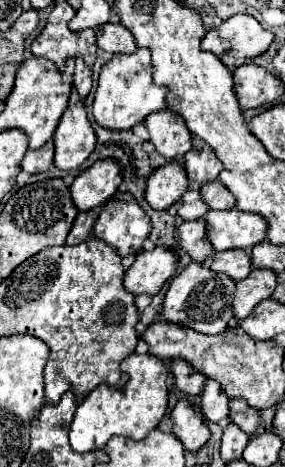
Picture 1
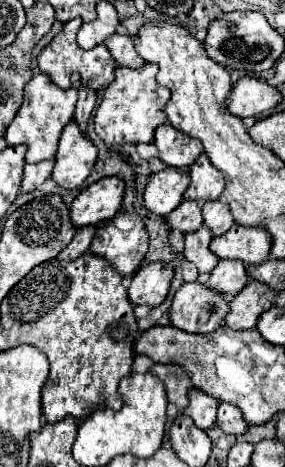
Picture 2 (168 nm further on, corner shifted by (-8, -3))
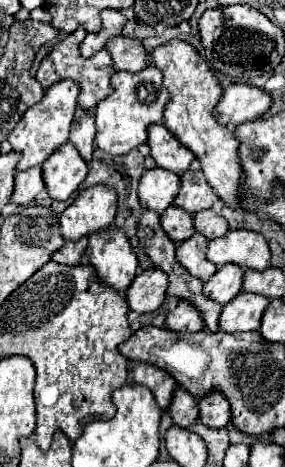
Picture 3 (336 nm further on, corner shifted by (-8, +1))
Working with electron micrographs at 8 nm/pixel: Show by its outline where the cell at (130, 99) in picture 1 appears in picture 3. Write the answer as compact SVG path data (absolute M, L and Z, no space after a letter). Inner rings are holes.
M146 67L136 75L114 73L112 85L114 93L96 105L96 147L110 155L124 155L146 143L146 127L150 123L162 123L168 91L162 85L162 73L158 67Z

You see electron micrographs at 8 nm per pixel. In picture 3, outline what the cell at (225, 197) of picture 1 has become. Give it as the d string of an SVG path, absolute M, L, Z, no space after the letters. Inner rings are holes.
M206 209L206 211L200 211L200 213L194 215L194 229L198 233L202 233L208 241L212 241L216 237L226 235L230 227L228 227L228 221L222 215L214 213L212 209Z

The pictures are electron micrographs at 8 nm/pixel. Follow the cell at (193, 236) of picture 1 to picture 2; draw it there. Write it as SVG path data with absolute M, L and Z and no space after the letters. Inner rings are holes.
M202 225L198 231L192 231L186 235L186 247L184 247L184 259L192 261L200 273L210 273L216 263L220 261L210 249L210 239L212 239L212 233L206 225Z

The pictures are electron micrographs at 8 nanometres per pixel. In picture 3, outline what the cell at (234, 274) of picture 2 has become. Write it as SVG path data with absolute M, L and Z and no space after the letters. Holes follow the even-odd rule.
M224 265L204 283L202 293L208 299L226 305L242 291L242 275L244 269L240 269L238 265Z

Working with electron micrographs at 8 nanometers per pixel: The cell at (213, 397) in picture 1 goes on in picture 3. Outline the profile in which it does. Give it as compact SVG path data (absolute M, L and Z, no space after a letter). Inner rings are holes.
M176 389L168 407L168 415L172 417L174 425L182 429L190 429L198 421L196 399L190 393L184 393L184 389Z

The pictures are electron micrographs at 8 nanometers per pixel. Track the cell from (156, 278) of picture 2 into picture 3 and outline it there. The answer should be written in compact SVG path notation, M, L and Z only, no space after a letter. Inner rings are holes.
M160 269L142 271L128 287L126 293L128 307L136 313L156 311L166 297L166 287L168 287L168 279L164 277L164 273L160 273Z

